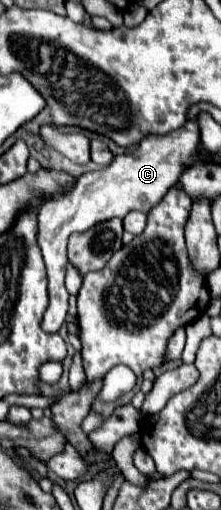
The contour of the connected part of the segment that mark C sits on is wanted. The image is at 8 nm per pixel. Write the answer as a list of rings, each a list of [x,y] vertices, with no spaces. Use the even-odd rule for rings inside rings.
[[[198,119],[186,121],[180,129],[170,131],[162,137],[146,137],[140,141],[136,151],[118,155],[112,165],[84,173],[74,189],[56,201],[46,201],[40,205],[38,213],[38,245],[42,249],[42,257],[48,271],[48,295],[50,305],[42,317],[42,329],[48,333],[56,333],[66,321],[68,311],[68,291],[64,287],[66,273],[66,245],[72,233],[82,233],[90,229],[90,225],[106,221],[110,217],[126,217],[126,213],[138,209],[148,213],[166,191],[178,181],[178,177],[192,165],[194,157],[200,151],[200,125]]]

